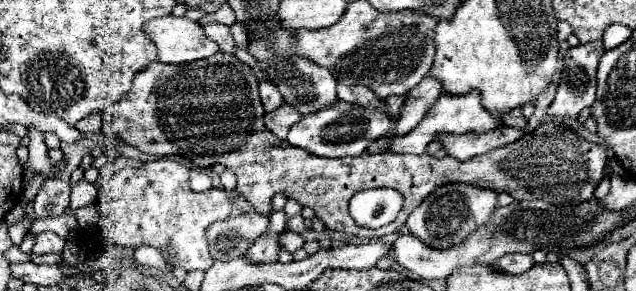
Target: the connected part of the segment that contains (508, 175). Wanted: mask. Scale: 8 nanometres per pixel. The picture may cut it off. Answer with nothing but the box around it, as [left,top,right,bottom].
[103,53,607,239]

